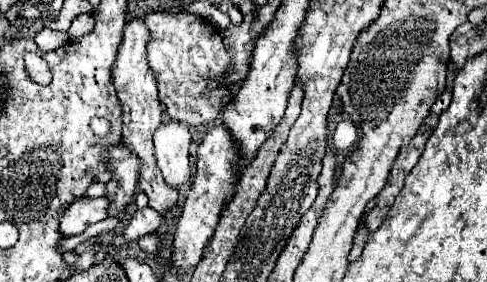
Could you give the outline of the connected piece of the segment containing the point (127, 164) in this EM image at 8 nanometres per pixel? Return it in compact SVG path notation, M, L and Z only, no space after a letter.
M122 143L110 145L104 149L100 159L106 163L106 171L112 173L112 179L104 189L104 197L110 201L108 217L116 217L126 211L140 179L140 159Z

